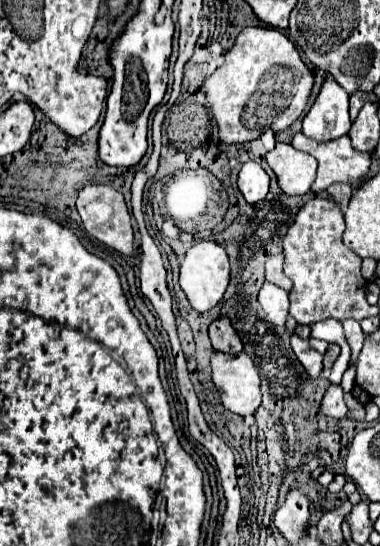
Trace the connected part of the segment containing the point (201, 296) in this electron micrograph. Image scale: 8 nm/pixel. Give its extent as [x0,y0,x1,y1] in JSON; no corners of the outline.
[179,242,229,312]

